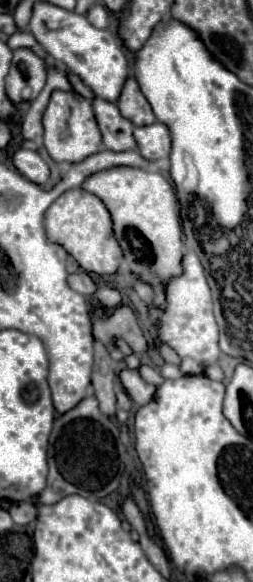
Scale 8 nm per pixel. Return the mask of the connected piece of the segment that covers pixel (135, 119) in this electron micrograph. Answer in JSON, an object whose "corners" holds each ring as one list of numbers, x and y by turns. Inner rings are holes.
{"corners":[[135,77,127,79,123,93,117,101,117,107,119,107,121,115,125,115,125,119,129,119,133,125,149,125,155,121,155,115,149,107,149,101,141,93]]}

